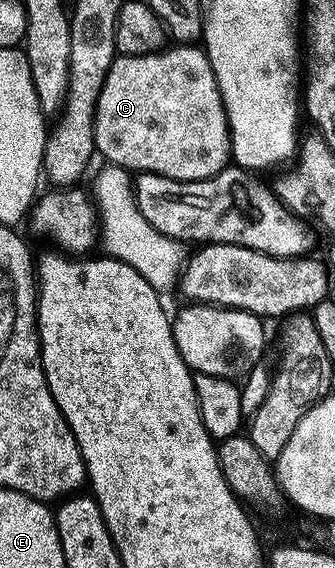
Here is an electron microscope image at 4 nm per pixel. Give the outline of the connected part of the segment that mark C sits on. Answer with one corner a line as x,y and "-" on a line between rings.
175,45
149,57
116,58
98,99
95,146
96,152
112,166
130,173
159,174
179,182
205,181
232,166
230,122
206,50
199,45

